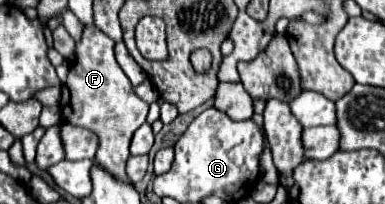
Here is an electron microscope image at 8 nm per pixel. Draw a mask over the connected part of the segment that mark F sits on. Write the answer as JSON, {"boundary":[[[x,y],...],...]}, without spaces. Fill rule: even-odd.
{"boundary":[[[97,26],[83,28],[81,40],[75,44],[75,64],[69,68],[67,82],[63,84],[61,114],[65,122],[95,132],[99,138],[95,156],[99,165],[119,180],[129,182],[125,174],[125,162],[129,158],[131,136],[145,122],[149,104],[133,94],[129,78],[125,72],[121,72],[121,68],[117,68],[113,46],[115,42]]]}

